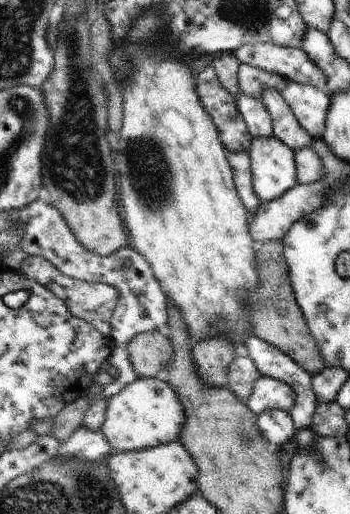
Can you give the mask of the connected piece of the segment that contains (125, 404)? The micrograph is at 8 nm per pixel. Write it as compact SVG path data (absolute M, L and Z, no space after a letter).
M138 378L133 383L126 385L119 393L108 399L106 418L100 427L107 441L111 444L113 452L130 452L146 450L177 442L183 429L185 410L176 391L167 382L158 378Z

